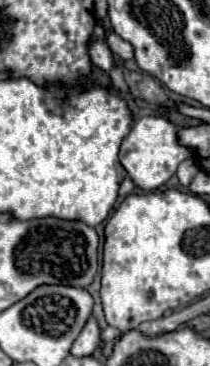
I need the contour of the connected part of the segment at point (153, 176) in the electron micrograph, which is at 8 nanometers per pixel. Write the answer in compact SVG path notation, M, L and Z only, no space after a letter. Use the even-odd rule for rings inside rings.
M144 116L134 122L130 134L120 146L120 162L142 190L154 190L166 184L174 174L180 162L194 158L194 152L178 142L178 128L164 116Z

